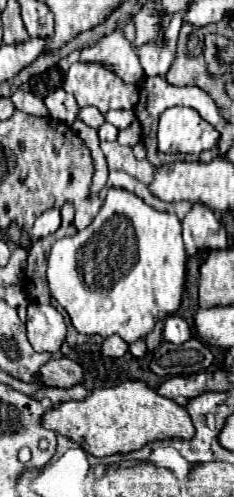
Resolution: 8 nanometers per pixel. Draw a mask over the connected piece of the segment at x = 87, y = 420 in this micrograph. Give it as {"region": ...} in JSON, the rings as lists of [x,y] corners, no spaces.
{"region":[[[127,380],[113,388],[95,388],[85,400],[55,404],[41,416],[41,426],[67,436],[93,456],[109,456],[117,452],[125,454],[139,450],[157,438],[193,438],[193,424],[185,408],[159,396],[141,380]]]}

